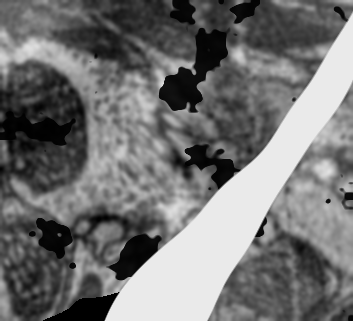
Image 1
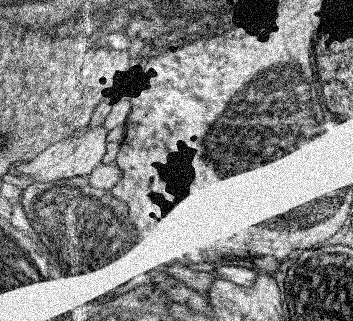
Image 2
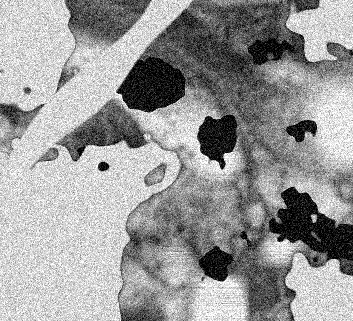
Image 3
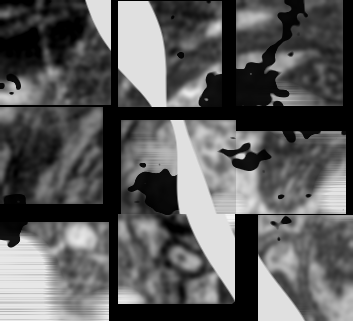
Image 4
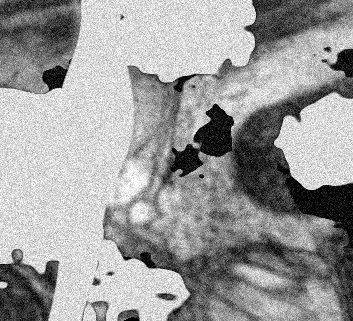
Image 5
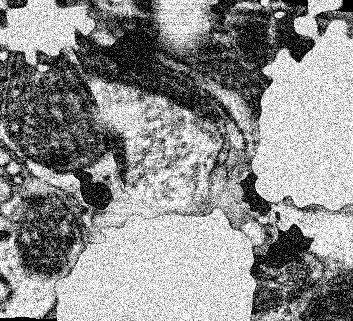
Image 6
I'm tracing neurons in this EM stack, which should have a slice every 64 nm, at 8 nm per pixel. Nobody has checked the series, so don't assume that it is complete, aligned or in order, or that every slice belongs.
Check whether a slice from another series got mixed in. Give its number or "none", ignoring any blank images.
none

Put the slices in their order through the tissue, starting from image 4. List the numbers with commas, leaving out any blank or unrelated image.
4, 6, 1, 3, 5, 2

